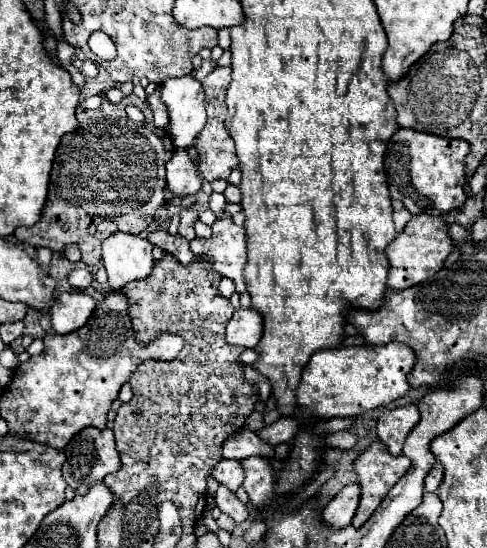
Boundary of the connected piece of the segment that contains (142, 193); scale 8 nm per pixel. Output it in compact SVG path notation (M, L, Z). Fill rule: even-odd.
M134 93L124 97L118 105L102 97L100 109L78 109L76 119L78 129L66 133L58 145L42 219L32 227L18 229L16 239L18 243L48 247L52 251L62 251L66 245L74 243L80 247L84 263L94 267L100 263L100 249L106 237L116 231L138 235L152 225L154 211L164 205L164 165L174 155L174 145L170 135L154 125L148 103ZM128 105L144 111L142 123L132 123L126 117L124 109ZM64 223L70 225L68 231L62 229ZM88 225L96 227L96 233L90 237L86 237Z

